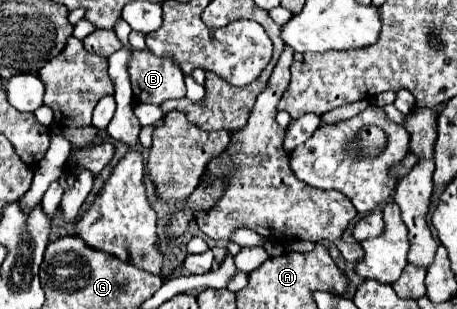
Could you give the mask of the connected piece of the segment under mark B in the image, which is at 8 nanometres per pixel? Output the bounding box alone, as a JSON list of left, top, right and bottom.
[129,49,185,105]

